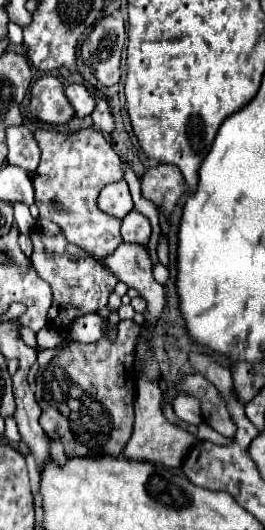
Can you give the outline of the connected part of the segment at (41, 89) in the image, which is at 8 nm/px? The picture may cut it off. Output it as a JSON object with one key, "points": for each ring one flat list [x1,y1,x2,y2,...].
{"points":[[41,76,31,88,31,114,47,124,65,124,73,118,73,108,63,94,57,76]]}

